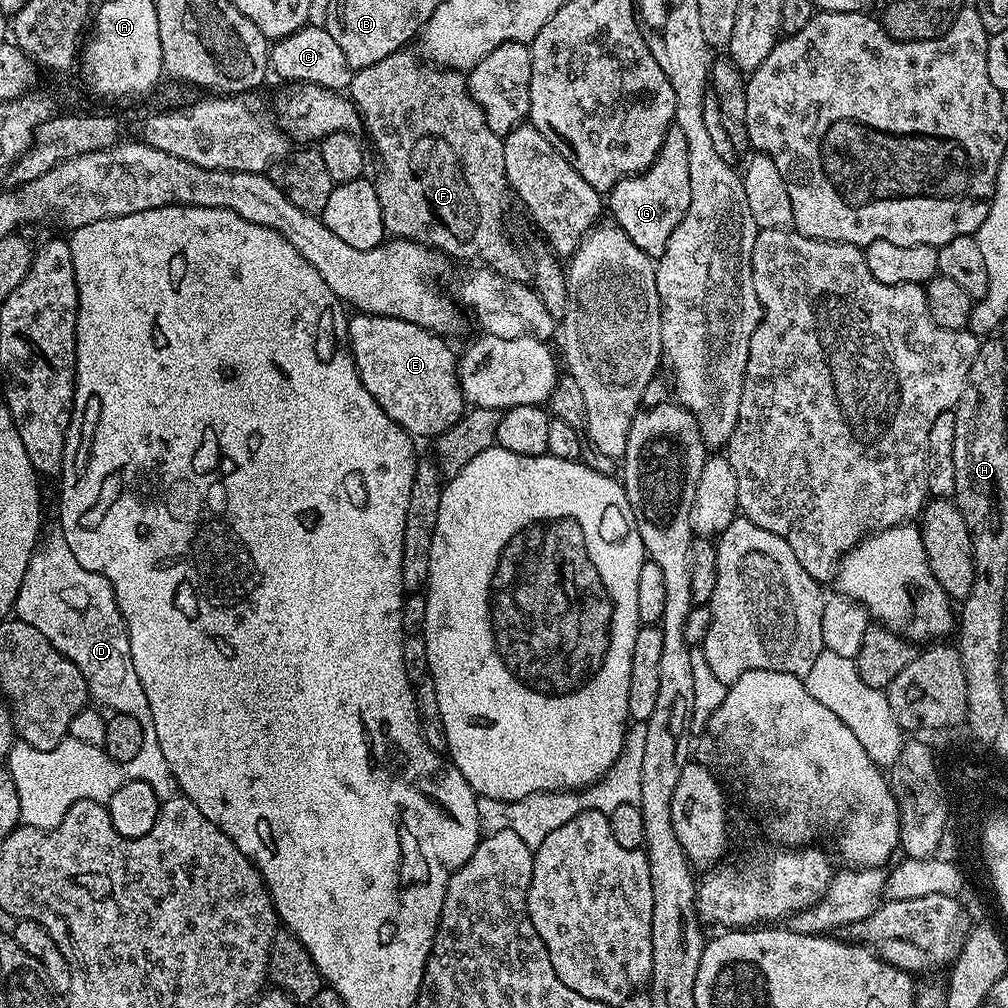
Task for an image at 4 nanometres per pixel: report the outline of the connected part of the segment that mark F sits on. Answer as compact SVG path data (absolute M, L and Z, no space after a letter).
M401 50L390 54L390 58L382 58L374 66L358 68L352 74L352 86L350 99L360 112L363 131L368 131L376 152L380 155L380 180L375 181L378 202L382 206L382 218L384 219L384 231L393 237L403 240L417 240L429 247L438 250L449 250L448 248L472 248L476 256L481 256L483 263L491 268L493 272L502 274L511 280L517 280L520 284L528 284L531 281L532 264L524 257L524 252L508 237L504 229L504 192L509 191L508 179L506 178L506 162L504 161L504 141L501 136L494 134L490 126L486 124L486 114L474 102L474 98L468 92L468 81L465 73L457 72L455 68L442 68L425 62L415 51Z

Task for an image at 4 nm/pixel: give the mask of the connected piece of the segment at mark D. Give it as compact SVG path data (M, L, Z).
M59 526L39 541L19 586L14 609L19 620L34 626L38 634L46 634L48 641L78 666L88 683L88 695L97 705L136 718L136 700L144 700L146 690L136 688L136 680L132 680L138 670L134 670L130 638L112 584L74 558Z

